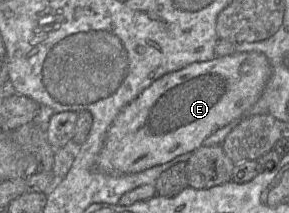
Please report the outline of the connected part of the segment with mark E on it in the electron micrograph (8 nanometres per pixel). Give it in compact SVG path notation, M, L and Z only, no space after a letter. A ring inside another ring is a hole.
M235 52L227 56L192 63L155 80L116 116L96 159L97 171L108 175L139 173L162 165L175 157L194 152L218 129L239 118L262 94L272 69L260 52Z

